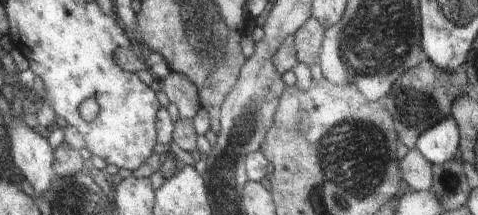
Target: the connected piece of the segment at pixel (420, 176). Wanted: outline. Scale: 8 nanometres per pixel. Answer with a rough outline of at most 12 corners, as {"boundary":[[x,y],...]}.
{"boundary":[[418,149],[401,159],[412,191],[430,191],[433,166]]}

